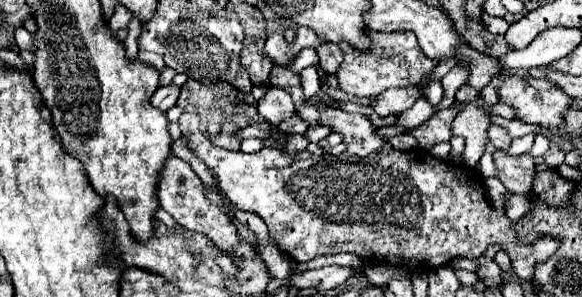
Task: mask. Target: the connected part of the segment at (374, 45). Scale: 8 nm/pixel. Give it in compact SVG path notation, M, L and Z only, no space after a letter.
M363 29L371 45L361 51L349 43L339 43L339 49L343 51L343 63L337 69L339 87L347 93L355 93L359 97L369 97L387 91L389 87L413 87L419 85L421 79L433 71L437 61L429 59L417 42L415 34L411 31L395 31L391 33L379 33L371 29Z

